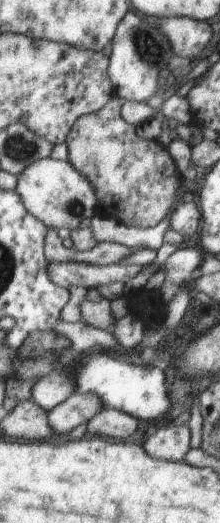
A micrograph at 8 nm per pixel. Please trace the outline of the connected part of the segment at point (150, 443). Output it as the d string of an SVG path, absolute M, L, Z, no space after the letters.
M167 424L147 437L145 451L155 459L183 462L189 451L191 431L185 425Z

